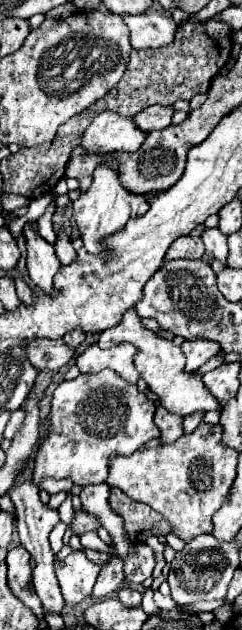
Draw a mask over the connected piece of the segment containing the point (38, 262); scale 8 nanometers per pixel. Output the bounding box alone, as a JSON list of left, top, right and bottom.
[23,222,61,292]

